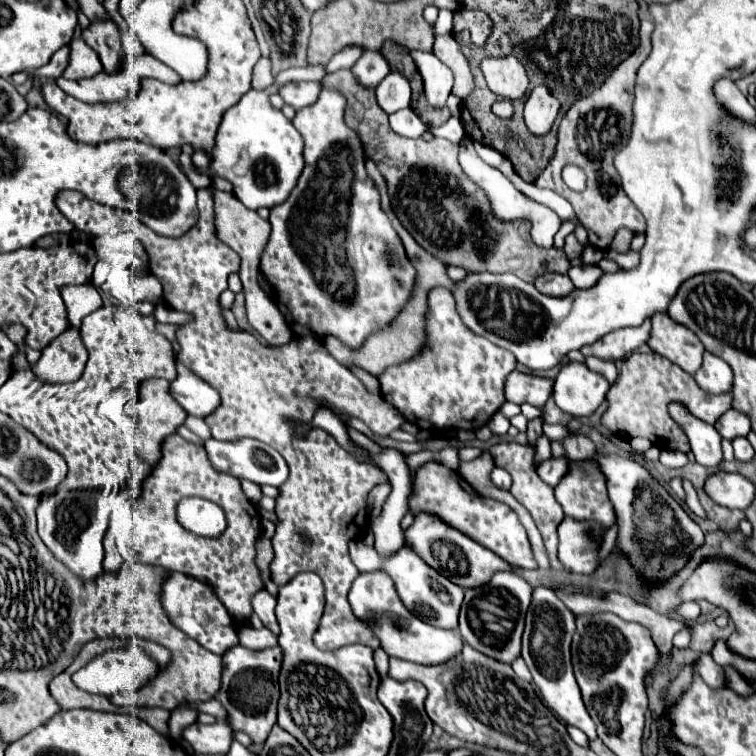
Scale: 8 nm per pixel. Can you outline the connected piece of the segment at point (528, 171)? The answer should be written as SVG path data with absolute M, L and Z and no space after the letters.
M522 103L516 105L516 113L510 119L500 119L500 153L508 157L516 173L526 181L534 179L544 171L556 147L556 125L548 135L532 135L522 119Z

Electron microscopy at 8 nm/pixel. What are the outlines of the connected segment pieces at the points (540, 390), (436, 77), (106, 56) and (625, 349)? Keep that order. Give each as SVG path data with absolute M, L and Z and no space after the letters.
M514 369L504 383L504 389L506 389L504 395L506 395L506 401L512 401L516 405L530 403L534 407L544 407L544 403L552 395L552 385L554 385L552 379L526 375Z
M410 51L418 73L422 75L424 81L424 97L426 101L440 109L446 105L446 99L452 91L452 71L440 63L440 59L436 59L434 53L426 53L426 51Z
M94 19L82 29L82 39L96 49L106 71L118 71L122 65L122 47L118 41L118 27L112 19Z
M646 319L640 327L622 327L622 329L610 331L602 339L582 347L580 351L584 355L598 355L602 359L618 361L630 355L632 351L644 347L648 343L648 331L650 331L650 319Z

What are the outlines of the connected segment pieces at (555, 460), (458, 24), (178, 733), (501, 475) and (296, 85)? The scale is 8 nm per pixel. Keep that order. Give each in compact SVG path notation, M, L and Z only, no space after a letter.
M566 455L548 457L548 459L542 461L540 467L538 467L540 477L542 477L548 485L556 485L566 471L568 471L568 459L566 459Z
M460 9L454 13L454 33L468 29L472 42L481 46L491 33L493 22L490 17L482 11L466 11Z
M176 709L172 711L170 719L168 719L168 731L170 731L170 737L172 739L182 739L182 731L184 727L192 725L196 721L198 713L192 711L192 709Z
M496 467L496 469L492 471L490 479L492 479L492 483L494 483L496 487L500 487L506 490L509 490L512 485L512 478L510 474L506 470L499 467Z
M292 81L278 89L278 95L286 101L286 105L292 105L294 109L302 109L318 99L320 85L310 81Z

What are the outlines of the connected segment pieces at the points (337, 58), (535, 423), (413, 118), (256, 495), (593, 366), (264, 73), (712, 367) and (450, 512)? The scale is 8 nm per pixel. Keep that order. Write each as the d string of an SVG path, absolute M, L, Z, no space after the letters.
M344 47L342 51L338 51L330 63L326 65L326 73L332 73L332 71L338 71L338 69L348 69L356 63L356 59L364 53L362 47Z
M544 415L528 421L528 443L534 445L536 443L536 437L542 435L542 425L544 425Z
M402 109L390 115L390 127L402 137L420 137L426 127L412 109Z
M241 479L241 481L242 488L244 489L244 494L246 495L247 499L254 504L257 503L263 496L261 487L256 485L256 483L252 483L252 481L245 479Z
M588 356L585 358L585 363L592 371L604 375L610 384L616 380L618 372L614 362Z
M260 57L260 61L254 67L254 77L252 77L252 89L264 91L274 83L274 77L270 73L270 59Z
M710 351L704 353L704 363L696 371L694 379L704 391L712 395L720 395L732 389L732 369L728 363L724 363L724 359L720 359L720 355L712 355Z
M424 463L416 469L414 477L414 491L408 499L410 513L416 517L420 511L428 511L430 515L436 515L438 519L444 519L450 527L462 531L470 539L478 541L480 545L488 547L502 559L506 559L512 565L518 565L522 569L536 569L536 561L530 551L530 543L526 537L526 531L522 523L516 519L516 513L496 499L482 497L478 491L470 487L456 471L440 465L440 463Z

